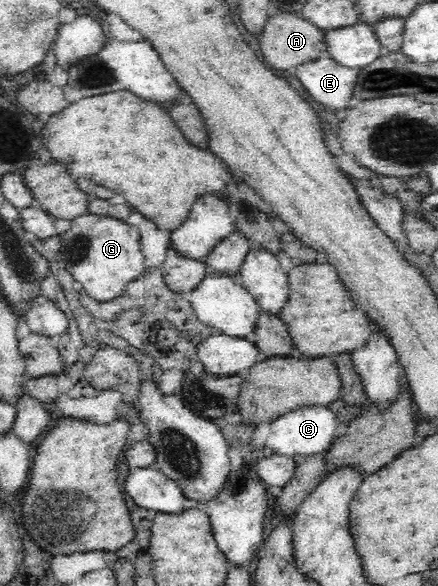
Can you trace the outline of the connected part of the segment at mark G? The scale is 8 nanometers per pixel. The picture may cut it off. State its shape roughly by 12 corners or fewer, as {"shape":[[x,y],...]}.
{"shape":[[88,212],[61,234],[65,268],[114,303],[145,270],[140,232]]}

